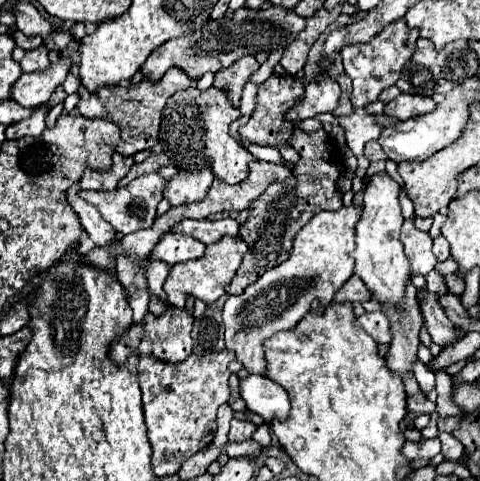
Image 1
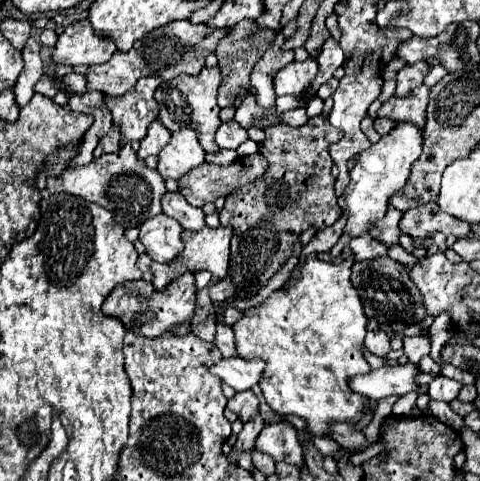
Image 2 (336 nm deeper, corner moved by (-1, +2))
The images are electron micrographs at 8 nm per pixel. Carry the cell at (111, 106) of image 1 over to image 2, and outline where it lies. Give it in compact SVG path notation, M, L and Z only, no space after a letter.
M141 77L131 93L105 99L113 113L113 123L121 127L123 143L141 141L147 127L157 119L159 105L153 99L153 93L161 81L163 79L159 77Z

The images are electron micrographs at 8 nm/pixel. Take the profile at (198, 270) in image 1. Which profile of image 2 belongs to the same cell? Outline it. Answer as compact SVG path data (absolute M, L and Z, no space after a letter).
M203 227L199 231L183 231L183 253L179 253L179 257L175 257L175 261L171 263L153 263L151 271L153 271L153 287L157 291L165 289L173 279L177 279L179 275L183 275L185 271L199 271L199 269L207 269L213 273L213 277L223 279L227 275L229 269L229 241L231 241L233 229L231 227L217 227L217 229L209 229Z

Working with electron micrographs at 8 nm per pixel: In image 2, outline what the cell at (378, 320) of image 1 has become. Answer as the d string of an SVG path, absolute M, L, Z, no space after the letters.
M377 329L377 331L369 331L365 335L365 347L377 355L377 357L385 357L391 347L389 347L389 335L383 331L383 329Z

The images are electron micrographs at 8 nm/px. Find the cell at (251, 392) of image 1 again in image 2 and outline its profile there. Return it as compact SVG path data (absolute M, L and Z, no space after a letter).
M229 357L221 359L211 367L211 373L215 373L221 381L225 381L235 391L251 389L259 383L265 369L265 361L255 359L241 359L241 357Z

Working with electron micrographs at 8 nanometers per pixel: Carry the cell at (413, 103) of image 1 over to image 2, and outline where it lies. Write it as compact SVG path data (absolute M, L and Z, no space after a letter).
M419 61L415 65L405 65L399 73L397 73L397 93L399 97L405 97L411 89L423 85L425 75L429 73L429 65L425 61Z

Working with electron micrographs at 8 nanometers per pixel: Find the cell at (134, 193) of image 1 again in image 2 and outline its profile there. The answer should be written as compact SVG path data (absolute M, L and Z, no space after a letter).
M129 143L117 153L103 153L87 165L75 165L65 169L61 175L47 177L49 193L69 193L93 201L115 215L115 221L123 227L141 227L143 221L161 213L161 197L167 193L163 177L157 169L149 169L145 161L139 161Z

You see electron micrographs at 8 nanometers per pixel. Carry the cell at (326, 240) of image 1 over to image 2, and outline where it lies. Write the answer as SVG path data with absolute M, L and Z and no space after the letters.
M399 121L395 123L395 129L391 129L391 133L383 135L379 143L371 145L359 155L355 167L351 169L349 191L343 197L339 197L339 207L347 215L345 233L351 233L353 237L363 235L367 233L369 221L377 221L385 215L391 195L405 185L409 169L413 161L419 159L421 151L423 151L423 129L411 125L411 121Z

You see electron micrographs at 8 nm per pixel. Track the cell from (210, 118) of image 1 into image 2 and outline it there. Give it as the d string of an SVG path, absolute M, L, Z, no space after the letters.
M203 67L199 75L179 75L171 81L163 81L155 91L155 101L159 103L159 119L169 131L179 131L181 127L191 127L197 131L199 143L207 153L219 151L215 145L215 131L221 125L219 105L217 105L217 87L221 75L217 67Z

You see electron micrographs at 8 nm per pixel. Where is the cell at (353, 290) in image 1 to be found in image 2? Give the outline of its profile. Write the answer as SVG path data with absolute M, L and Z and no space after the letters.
M353 237L351 250L355 253L355 259L375 259L379 255L385 255L387 245L375 241L373 237Z

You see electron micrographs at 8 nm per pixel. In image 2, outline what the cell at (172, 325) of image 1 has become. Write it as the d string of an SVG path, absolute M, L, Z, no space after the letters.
M183 273L181 277L177 277L177 281L167 285L167 289L163 289L163 291L157 291L151 283L147 283L143 279L125 281L123 285L115 287L113 293L105 299L103 313L121 319L125 329L129 329L129 331L143 333L145 337L159 337L165 331L169 331L171 327L185 323L187 319L193 317L195 295L197 295L197 291L195 291L193 273Z

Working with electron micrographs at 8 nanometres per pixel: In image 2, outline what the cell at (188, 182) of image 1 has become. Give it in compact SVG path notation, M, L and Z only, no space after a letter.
M189 127L171 135L171 141L161 149L157 171L165 179L179 179L193 167L205 161L205 151L197 141L197 133Z

